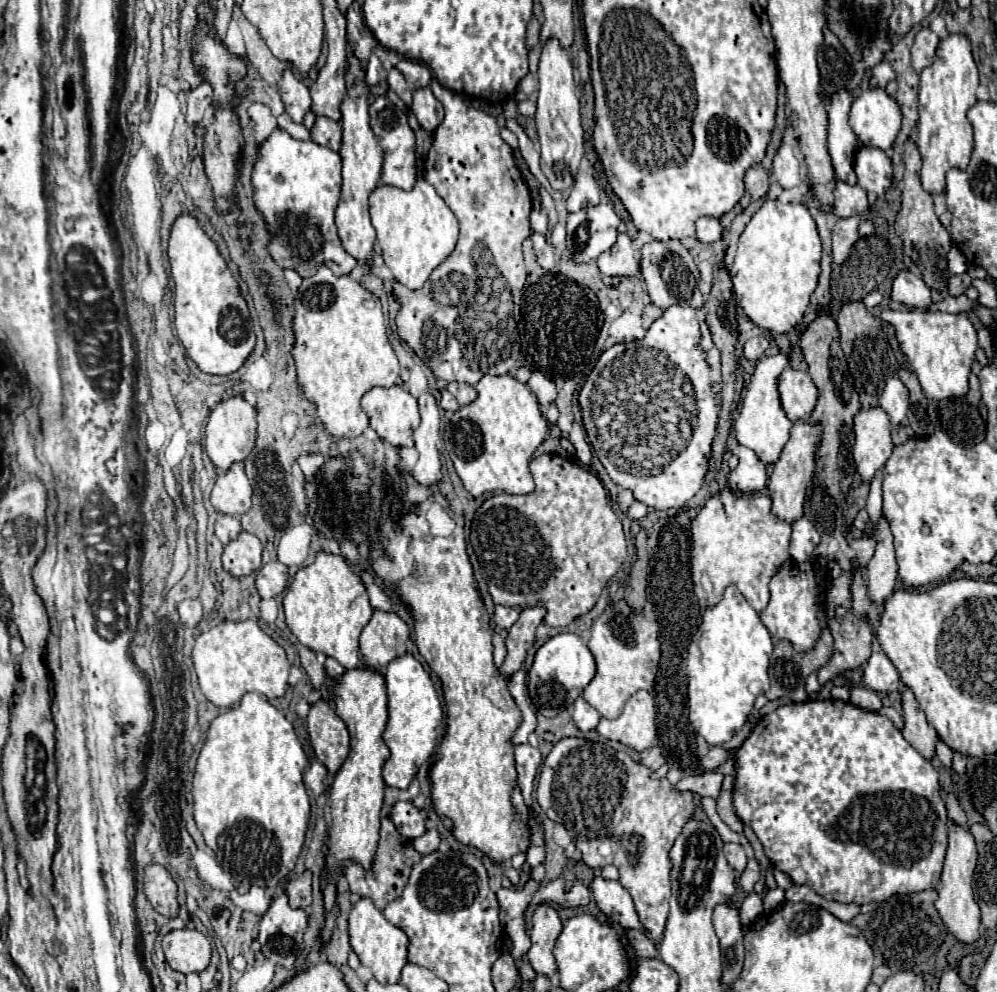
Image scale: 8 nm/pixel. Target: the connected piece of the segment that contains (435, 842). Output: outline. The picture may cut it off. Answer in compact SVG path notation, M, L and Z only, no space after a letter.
M427 830L421 838L415 838L413 840L413 846L415 846L415 850L417 852L421 852L421 854L431 854L431 852L435 852L437 848L439 848L439 844L441 844L441 834L439 834L439 830Z

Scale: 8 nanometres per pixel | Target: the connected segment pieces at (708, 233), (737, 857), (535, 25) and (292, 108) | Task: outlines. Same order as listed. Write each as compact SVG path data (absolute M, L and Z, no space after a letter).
M709 216L699 218L699 220L695 222L695 230L697 230L697 234L695 234L697 240L703 242L703 244L717 242L717 240L721 240L721 236L723 236L723 228L721 228L719 220L717 220L717 218L709 218Z
M727 842L727 844L723 846L723 854L725 854L725 858L727 858L727 862L729 862L731 868L735 868L735 870L739 870L739 872L745 870L745 866L747 866L747 856L745 856L745 850L743 850L741 844Z
M533 16L531 22L527 24L527 46L529 46L529 48L533 48L533 46L539 44L539 28L541 28L541 24L539 24L539 20Z
M287 70L281 78L281 100L285 104L285 112L289 112L293 122L303 124L303 118L311 108L311 96L309 88L291 70Z

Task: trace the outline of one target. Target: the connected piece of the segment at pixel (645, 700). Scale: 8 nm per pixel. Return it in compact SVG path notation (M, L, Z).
M639 690L635 692L621 716L609 720L601 718L597 732L609 740L617 740L633 750L645 750L653 744L657 736L657 726L655 726L655 700L651 692Z

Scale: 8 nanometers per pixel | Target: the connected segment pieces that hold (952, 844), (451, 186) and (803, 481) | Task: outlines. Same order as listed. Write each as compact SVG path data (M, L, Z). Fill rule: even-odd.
M951 826L949 828L949 848L945 856L945 866L941 872L941 882L937 886L939 898L935 902L935 908L945 924L947 934L955 936L957 942L963 944L975 944L981 936L981 916L979 916L979 906L973 898L971 890L971 880L977 864L977 846L971 836L971 832L965 826Z
M437 80L431 82L431 90L445 108L445 120L433 132L433 144L425 160L425 180L455 212L461 232L453 254L431 272L421 290L407 290L399 282L393 282L393 292L401 300L395 324L399 336L427 362L439 380L469 382L475 386L487 374L507 374L521 354L521 348L517 346L517 318L521 318L521 298L527 278L521 244L533 234L529 226L531 194L513 160L511 146L499 138L497 120L467 106L459 94L445 90Z
M795 422L791 430L791 438L785 444L779 460L773 466L773 474L767 480L769 498L773 502L771 512L787 524L797 522L803 516L803 502L805 502L809 476L813 472L813 450L815 448L817 448L817 426L809 426L807 422Z

